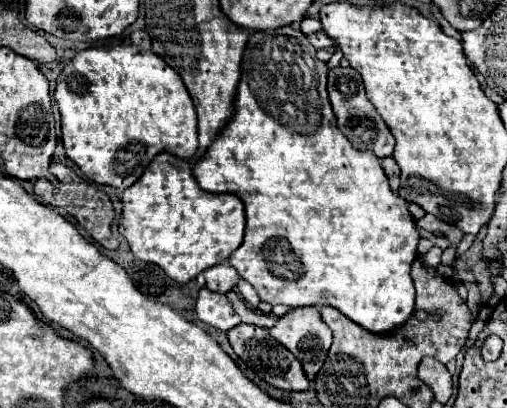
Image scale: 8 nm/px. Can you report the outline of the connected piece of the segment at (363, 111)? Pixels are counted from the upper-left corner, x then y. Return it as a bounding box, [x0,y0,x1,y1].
[328,67,394,157]

